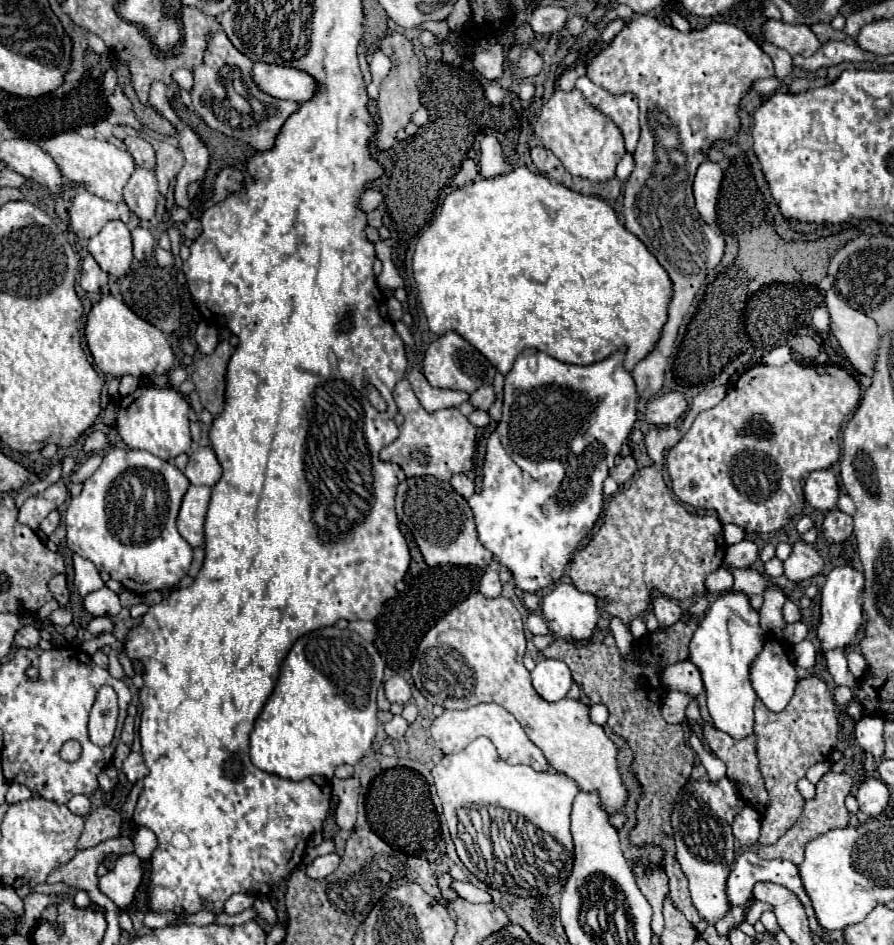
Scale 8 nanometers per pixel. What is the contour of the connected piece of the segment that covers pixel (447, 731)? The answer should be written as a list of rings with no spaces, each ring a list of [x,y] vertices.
[[[481,703],[481,705],[469,707],[465,711],[445,711],[441,717],[437,717],[433,721],[431,735],[433,735],[435,743],[439,745],[439,749],[443,753],[447,753],[447,755],[465,749],[475,737],[483,735],[483,737],[493,741],[493,745],[499,751],[499,757],[505,759],[507,763],[511,763],[511,765],[529,765],[539,773],[549,771],[549,763],[543,757],[541,749],[531,743],[531,739],[523,731],[523,727],[519,727],[517,719],[497,703]]]

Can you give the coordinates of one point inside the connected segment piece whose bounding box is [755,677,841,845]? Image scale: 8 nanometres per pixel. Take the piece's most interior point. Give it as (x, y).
(788, 743)

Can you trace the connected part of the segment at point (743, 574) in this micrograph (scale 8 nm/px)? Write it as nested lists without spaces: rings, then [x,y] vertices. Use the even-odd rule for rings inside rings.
[[[729,569],[729,571],[731,571],[733,577],[735,577],[735,585],[733,585],[735,593],[747,593],[747,597],[751,597],[751,595],[755,595],[755,593],[761,593],[761,589],[767,589],[767,587],[777,589],[775,585],[767,583],[767,581],[763,579],[763,575],[759,575],[759,573],[753,571],[753,569]]]

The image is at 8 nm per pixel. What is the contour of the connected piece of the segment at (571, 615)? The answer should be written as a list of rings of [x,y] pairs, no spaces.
[[[557,583],[541,601],[541,613],[555,637],[583,641],[589,639],[597,625],[597,599],[591,593],[581,593],[573,583]]]

